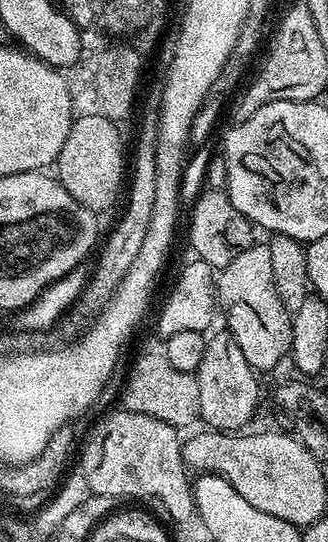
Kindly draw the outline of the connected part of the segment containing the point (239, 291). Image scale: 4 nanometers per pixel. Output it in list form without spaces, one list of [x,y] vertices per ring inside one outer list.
[[[252,244],[221,270],[217,277],[217,297],[221,302],[222,316],[223,313],[227,316],[226,328],[231,337],[237,339],[237,347],[241,347],[241,355],[245,355],[252,369],[271,369],[282,357],[290,354],[292,314],[288,313],[281,299],[277,299],[266,244]]]

